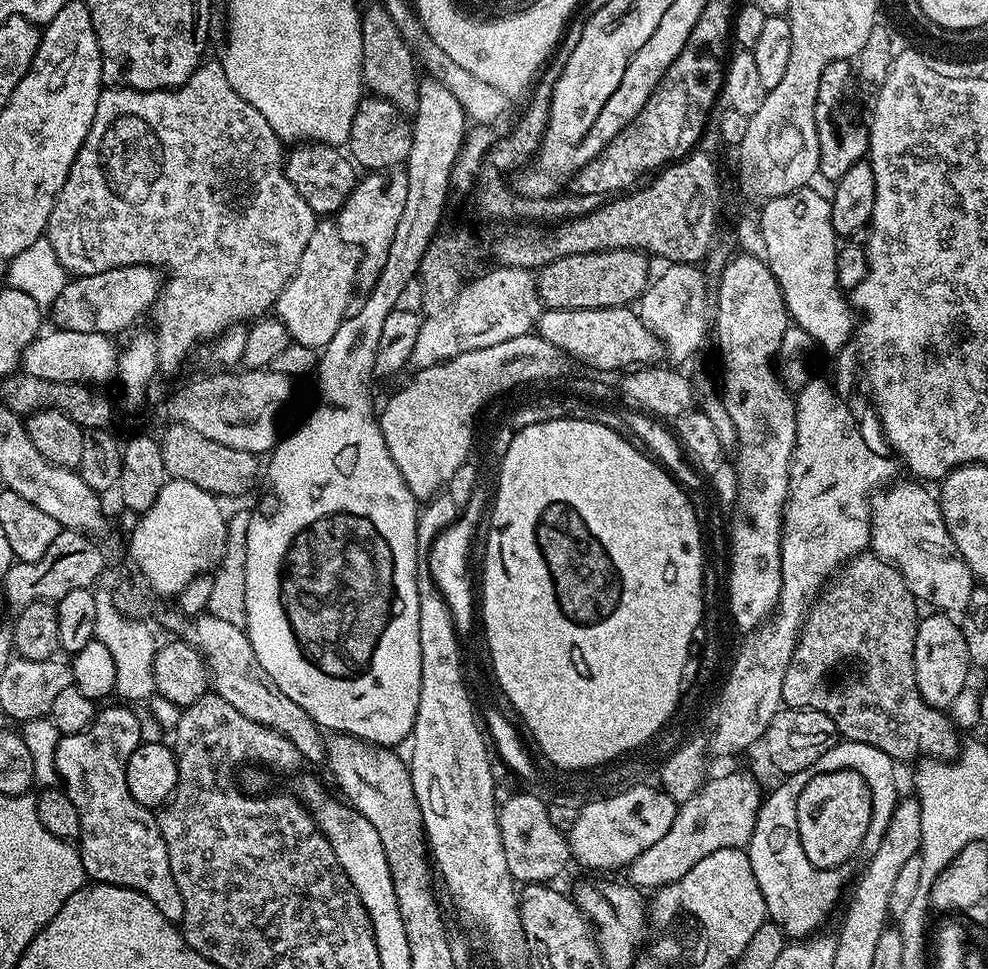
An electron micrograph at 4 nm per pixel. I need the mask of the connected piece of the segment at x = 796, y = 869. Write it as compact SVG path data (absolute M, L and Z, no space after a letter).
M844 740L837 742L818 762L811 764L806 770L785 775L784 780L772 793L763 797L758 818L754 822L754 834L747 846L750 858L750 870L754 870L754 878L758 878L758 890L762 890L762 898L766 902L768 919L773 920L785 937L808 938L819 933L824 919L832 912L832 907L840 900L840 891L844 888L843 871L840 868L819 868L810 863L802 850L802 842L796 836L796 792L800 792L800 784L804 784L804 776L808 769L820 772L820 768L836 768L836 764L852 764L852 768L860 768L864 776L868 776L868 785L872 795L872 817L870 830L864 839L863 851L871 854L878 850L878 842L882 842L882 834L886 834L886 826L890 826L890 818L896 809L898 791L896 792L897 765L882 750L874 746L866 746L862 742Z

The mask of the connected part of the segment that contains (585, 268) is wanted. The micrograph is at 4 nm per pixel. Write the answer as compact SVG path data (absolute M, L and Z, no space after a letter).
M606 249L558 257L535 273L537 294L545 309L622 308L639 301L648 287L648 261L643 251L634 249Z

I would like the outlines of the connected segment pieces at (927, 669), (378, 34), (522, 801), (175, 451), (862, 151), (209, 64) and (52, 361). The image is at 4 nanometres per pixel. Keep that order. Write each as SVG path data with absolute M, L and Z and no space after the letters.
M928 614L916 626L914 642L914 670L916 671L916 689L932 708L951 709L951 704L964 692L968 684L968 668L970 661L966 650L964 629L956 624L951 615Z
M376 2L363 9L360 18L362 32L362 74L364 88L373 96L386 98L399 112L415 113L418 106L418 90L421 77L418 72L418 60L410 47L409 41L400 32L399 26L390 18L383 3Z
M520 792L498 808L498 826L502 834L502 850L506 850L506 866L512 879L524 884L552 882L573 859L568 838L554 822L550 822L547 803L528 792Z
M168 424L164 436L159 437L162 450L162 462L166 462L166 470L173 480L194 482L202 490L211 492L217 498L224 496L240 496L248 492L256 484L256 475L261 475L262 464L257 453L246 450L230 450L230 446L222 446L222 442L213 442L198 434L198 430L190 430L185 424Z
M835 60L822 70L822 82L818 86L818 102L816 103L816 125L818 126L818 146L820 147L820 171L821 177L825 176L828 182L835 182L850 170L859 160L865 159L868 155L868 130L862 123L856 121L856 116L844 105L844 99L848 96L848 91L852 88L852 74L854 78L854 68L849 61Z
M205 59L194 70L194 74L190 74L190 78L177 88L143 92L119 86L105 87L98 98L98 110L94 110L90 134L86 134L86 142L82 142L70 166L70 174L54 202L46 237L54 248L58 262L73 277L94 275L131 264L148 264L166 273L167 279L163 281L160 296L150 309L150 316L158 344L159 371L168 372L171 368L178 367L191 354L192 347L202 343L207 336L215 337L241 322L251 322L265 315L275 305L282 290L296 272L298 262L306 250L306 242L310 242L310 234L314 234L316 229L318 216L306 204L305 198L298 194L298 190L284 172L285 155L285 145L270 126L270 122L266 122L266 118L262 118L262 114L258 114L258 110L254 110L250 102L243 100L234 90L234 86L230 86L223 63L219 59Z
M59 327L53 331L45 331L28 343L22 361L23 371L34 378L46 378L50 382L63 384L91 382L96 386L104 386L100 384L106 383L108 379L111 381L115 377L118 348L117 345L112 345L114 340L111 335L79 333L77 330Z

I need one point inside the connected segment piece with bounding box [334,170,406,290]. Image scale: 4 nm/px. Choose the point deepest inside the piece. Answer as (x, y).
(367, 219)

